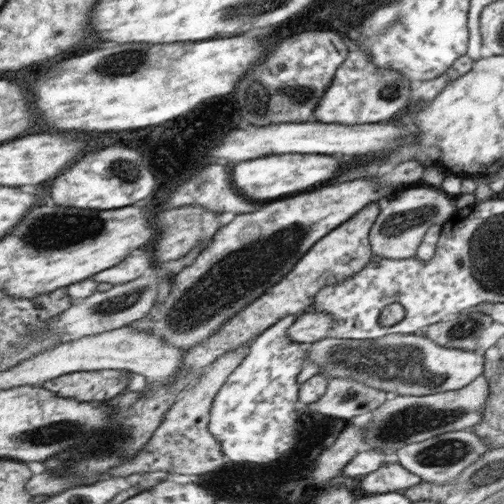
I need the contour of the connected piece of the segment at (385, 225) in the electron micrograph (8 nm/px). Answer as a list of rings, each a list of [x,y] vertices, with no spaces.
[[[417,185],[417,188],[409,190],[405,190],[404,187],[403,190],[384,199],[380,205],[380,212],[369,231],[369,244],[372,245],[372,251],[377,257],[385,259],[413,258],[417,244],[423,238],[423,232],[431,224],[442,225],[455,212],[455,206],[447,198],[447,194],[431,186],[421,188]]]

